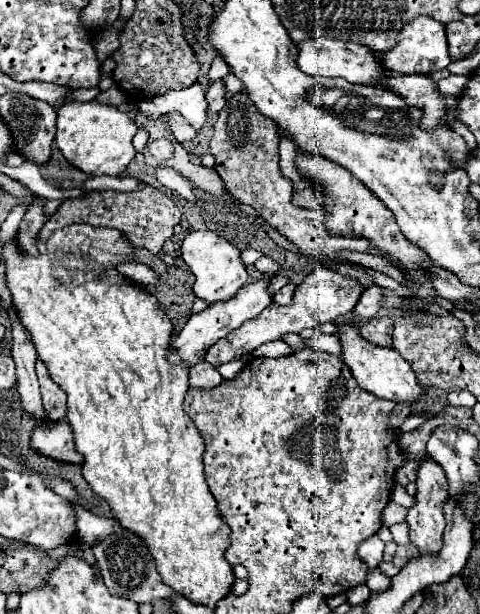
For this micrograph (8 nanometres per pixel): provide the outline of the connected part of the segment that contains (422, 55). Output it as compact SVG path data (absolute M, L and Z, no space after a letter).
M418 16L402 28L396 48L378 56L382 58L384 68L396 74L430 74L436 70L444 70L452 62L446 46L446 26L442 22L434 22L434 18Z

